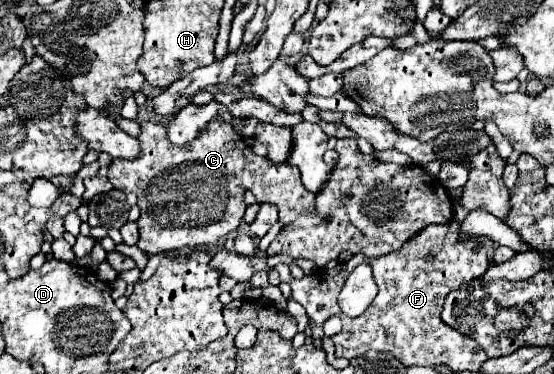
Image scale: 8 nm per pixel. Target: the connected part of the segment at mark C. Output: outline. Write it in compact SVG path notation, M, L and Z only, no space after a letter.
M214 118L188 146L172 146L164 138L164 128L152 122L140 124L136 140L140 142L140 158L134 158L132 162L114 158L108 166L108 180L114 188L122 192L134 192L138 196L138 248L146 254L162 254L184 246L198 248L216 244L220 238L226 238L242 222L246 210L244 190L250 190L260 202L276 204L279 208L279 221L283 225L294 222L302 212L308 212L314 206L314 194L304 188L298 168L288 164L272 164L268 158L256 156L252 148L242 140L242 136L232 128L232 124L222 124L220 118Z

